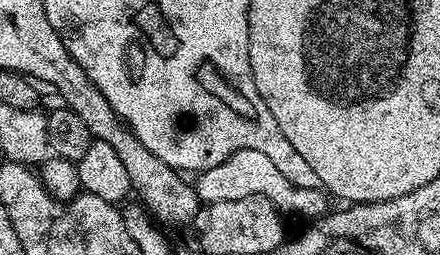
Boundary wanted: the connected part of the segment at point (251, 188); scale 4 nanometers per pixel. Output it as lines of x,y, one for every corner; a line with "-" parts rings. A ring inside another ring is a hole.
240,149
232,153
220,165
209,167
197,176
196,190
199,200
213,201
215,199
239,199
249,195
259,195
268,201
272,201
279,211
290,215
314,215
310,217
321,217
327,214
326,199
328,195
325,190
313,187
304,189
300,185
292,185
288,177
264,153
256,153
256,149

